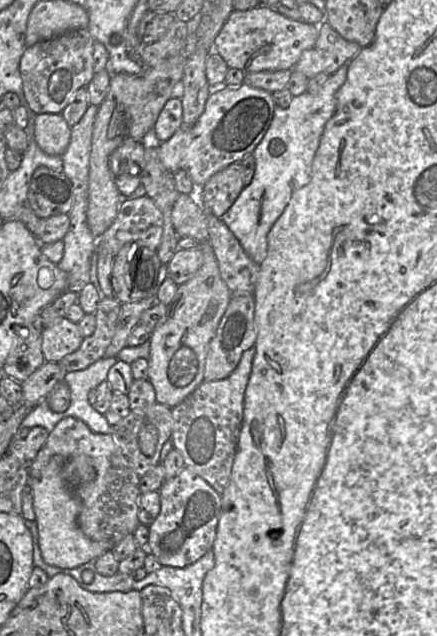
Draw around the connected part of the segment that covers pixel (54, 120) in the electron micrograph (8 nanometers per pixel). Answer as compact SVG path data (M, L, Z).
M37 114L34 119L33 137L46 154L62 156L70 142L71 127L62 114Z

